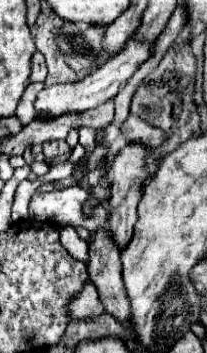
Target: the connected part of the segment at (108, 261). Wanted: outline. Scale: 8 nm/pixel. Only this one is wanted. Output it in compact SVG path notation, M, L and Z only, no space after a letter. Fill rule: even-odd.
M102 227L92 231L90 237L90 253L88 253L88 277L98 289L100 301L126 329L128 329L128 307L126 307L126 291L122 283L122 265L120 265L120 249L114 245L112 235Z

